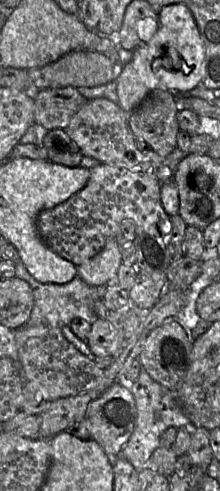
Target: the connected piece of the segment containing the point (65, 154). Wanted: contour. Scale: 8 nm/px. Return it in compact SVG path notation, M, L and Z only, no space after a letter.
M65 129L48 130L42 146L47 150L47 160L66 167L79 167L84 155Z

